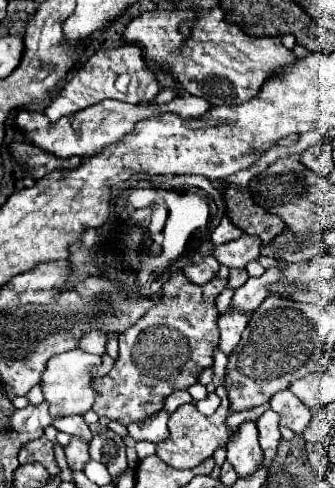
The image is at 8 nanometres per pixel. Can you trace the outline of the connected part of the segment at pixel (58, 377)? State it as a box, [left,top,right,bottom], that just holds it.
[41,349,101,417]

